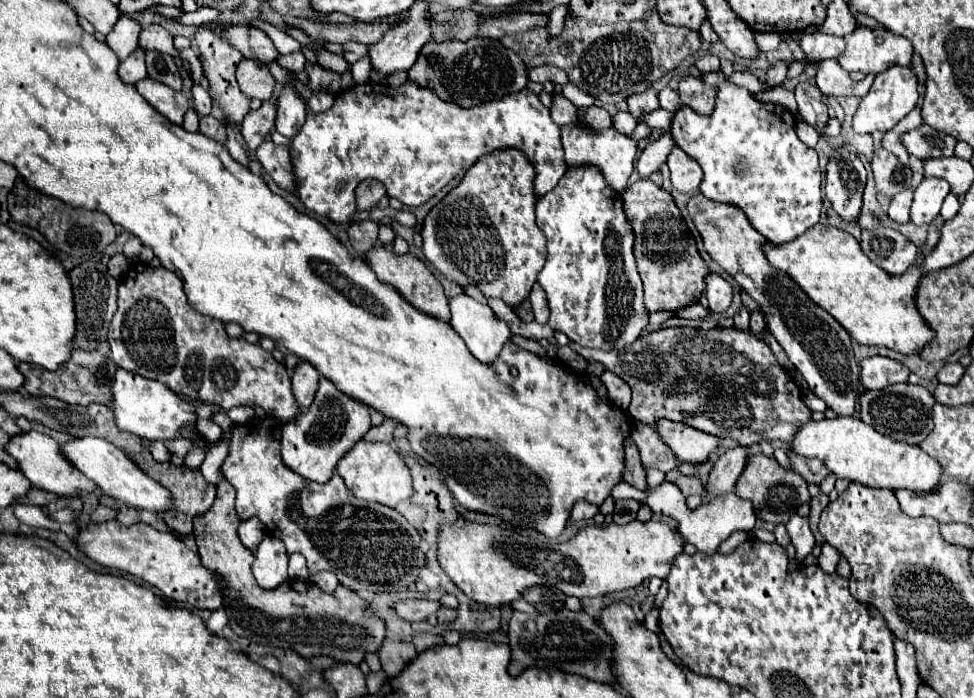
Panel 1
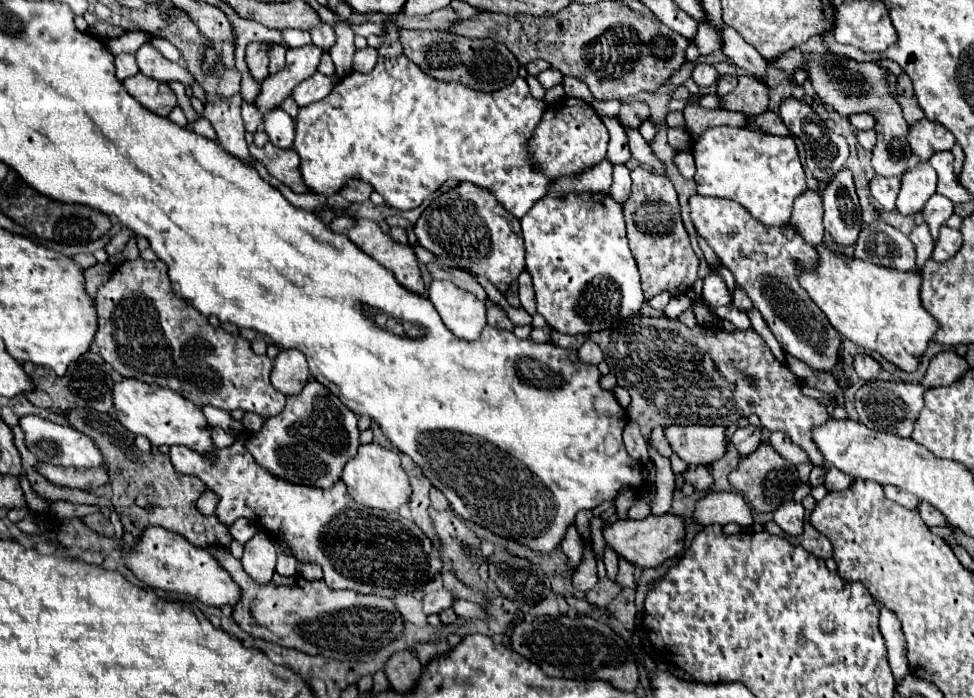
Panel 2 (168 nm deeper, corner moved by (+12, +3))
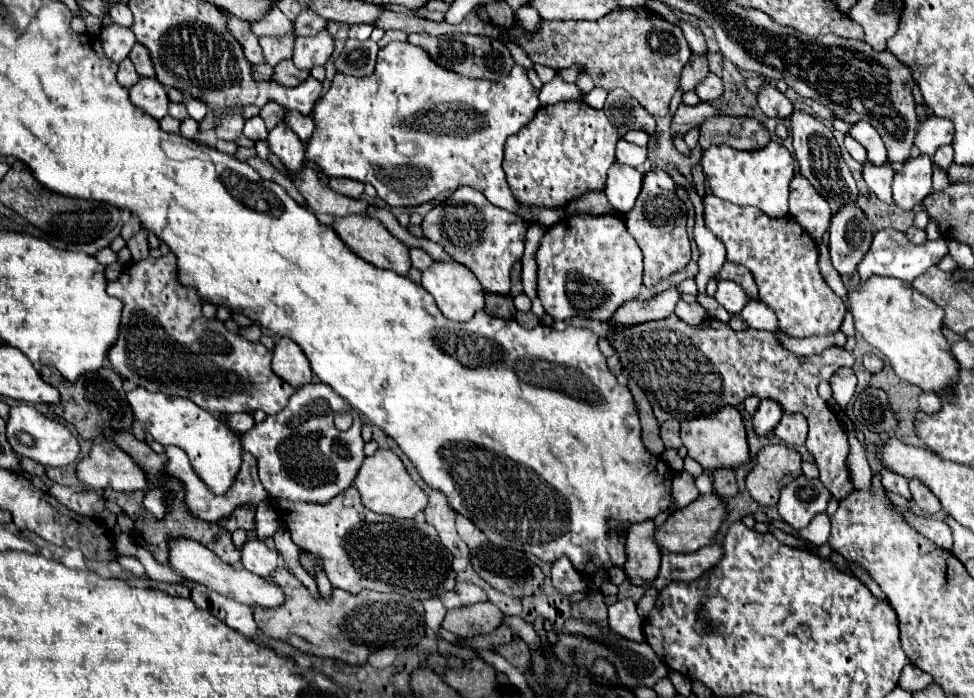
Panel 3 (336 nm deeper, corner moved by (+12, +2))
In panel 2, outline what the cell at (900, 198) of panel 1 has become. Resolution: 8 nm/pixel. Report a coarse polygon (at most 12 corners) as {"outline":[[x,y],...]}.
{"outline":[[874,176],[872,196],[888,212],[896,210],[900,178]]}

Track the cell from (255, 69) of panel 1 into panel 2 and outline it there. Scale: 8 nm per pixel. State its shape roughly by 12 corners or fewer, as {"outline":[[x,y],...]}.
{"outline":[[264,44],[246,46],[246,64],[256,82],[268,78]]}

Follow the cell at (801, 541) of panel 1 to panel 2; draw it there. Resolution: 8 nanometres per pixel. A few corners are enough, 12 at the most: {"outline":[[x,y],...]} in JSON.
{"outline":[[786,502],[774,512],[774,522],[790,536],[800,536],[804,508]]}

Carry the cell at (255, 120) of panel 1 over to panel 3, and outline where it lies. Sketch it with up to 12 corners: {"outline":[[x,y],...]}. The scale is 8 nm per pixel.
{"outline":[[328,31],[296,37],[298,69],[324,65],[334,53]]}

